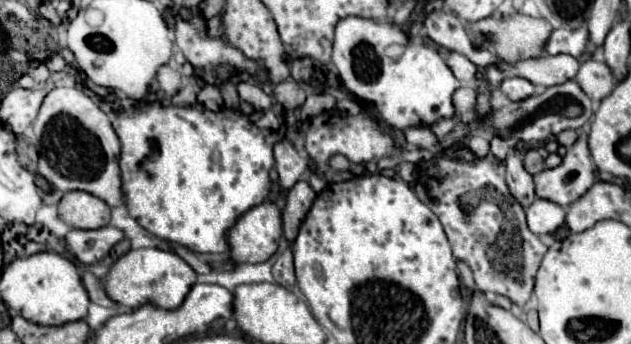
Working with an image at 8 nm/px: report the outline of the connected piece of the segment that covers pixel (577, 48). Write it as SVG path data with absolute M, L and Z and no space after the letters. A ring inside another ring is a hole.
M584 27L580 29L556 29L550 35L550 41L546 45L546 53L558 55L558 53L568 53L574 57L580 57L586 47L588 47L588 31Z

